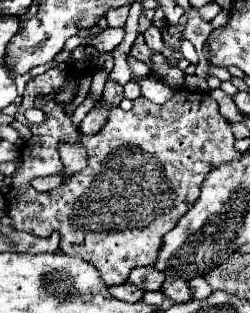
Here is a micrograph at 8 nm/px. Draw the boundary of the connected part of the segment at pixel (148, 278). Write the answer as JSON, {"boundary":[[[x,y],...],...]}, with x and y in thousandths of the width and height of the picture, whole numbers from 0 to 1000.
{"boundary":[[[564,850],[564,856],[540,856],[524,869],[516,901],[572,914],[572,927],[636,927],[660,901],[660,875],[620,863],[620,850]]]}

